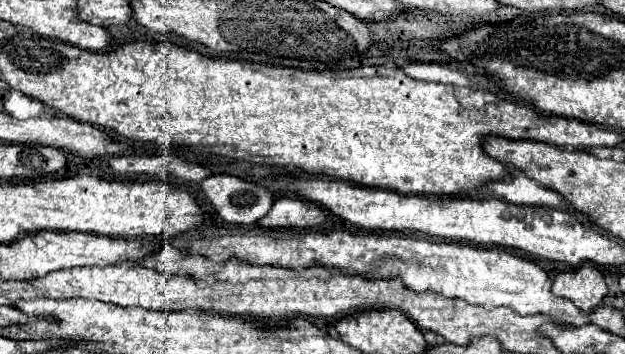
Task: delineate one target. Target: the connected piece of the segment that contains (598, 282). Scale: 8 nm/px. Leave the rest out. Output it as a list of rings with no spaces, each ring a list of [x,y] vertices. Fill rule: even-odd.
[[[585,263],[571,273],[559,273],[551,291],[557,297],[571,299],[581,311],[593,311],[607,295],[607,285],[599,269],[593,263]]]

